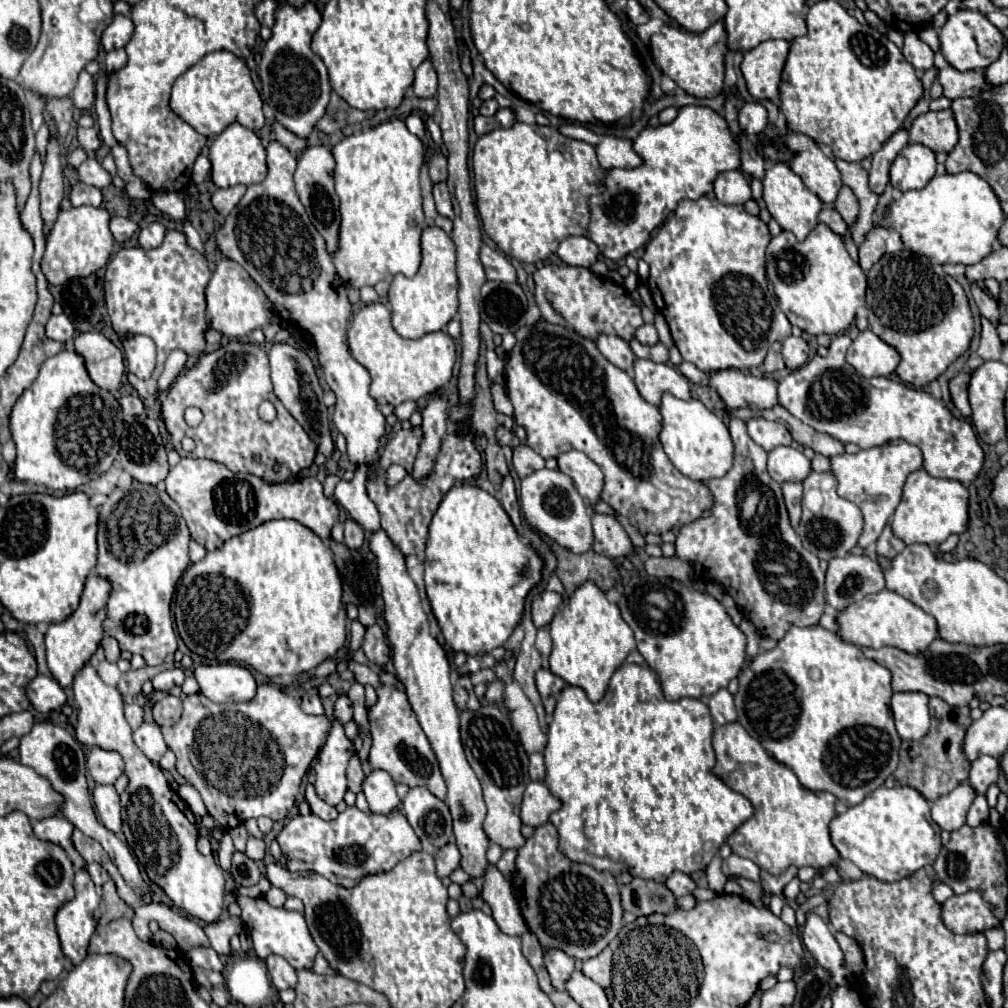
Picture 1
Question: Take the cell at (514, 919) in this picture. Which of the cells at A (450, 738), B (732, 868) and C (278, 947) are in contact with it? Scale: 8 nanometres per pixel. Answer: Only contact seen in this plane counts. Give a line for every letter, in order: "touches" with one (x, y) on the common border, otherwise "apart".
A: touches (485, 871)
B: apart
C: apart

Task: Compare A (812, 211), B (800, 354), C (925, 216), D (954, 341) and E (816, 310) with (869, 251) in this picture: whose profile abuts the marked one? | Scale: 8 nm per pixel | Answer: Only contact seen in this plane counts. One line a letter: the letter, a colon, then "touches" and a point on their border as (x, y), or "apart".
A: apart
B: apart
C: touches (885, 226)
D: touches (874, 262)
E: touches (860, 266)

